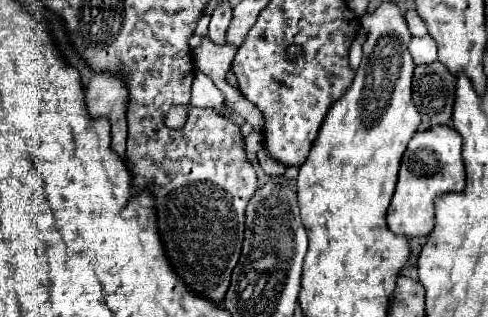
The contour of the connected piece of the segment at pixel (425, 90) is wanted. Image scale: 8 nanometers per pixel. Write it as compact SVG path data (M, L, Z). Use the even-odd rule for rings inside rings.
M433 61L425 65L415 65L411 91L413 103L421 115L421 131L435 125L451 125L455 77L443 63Z

